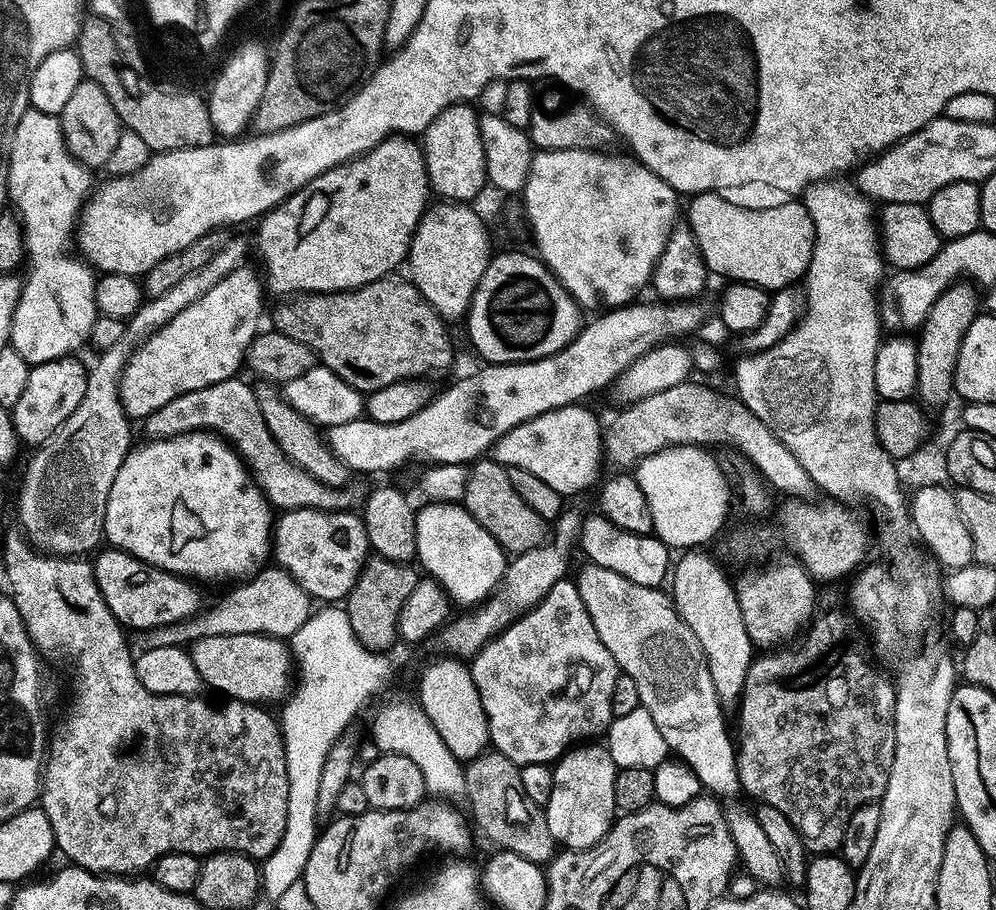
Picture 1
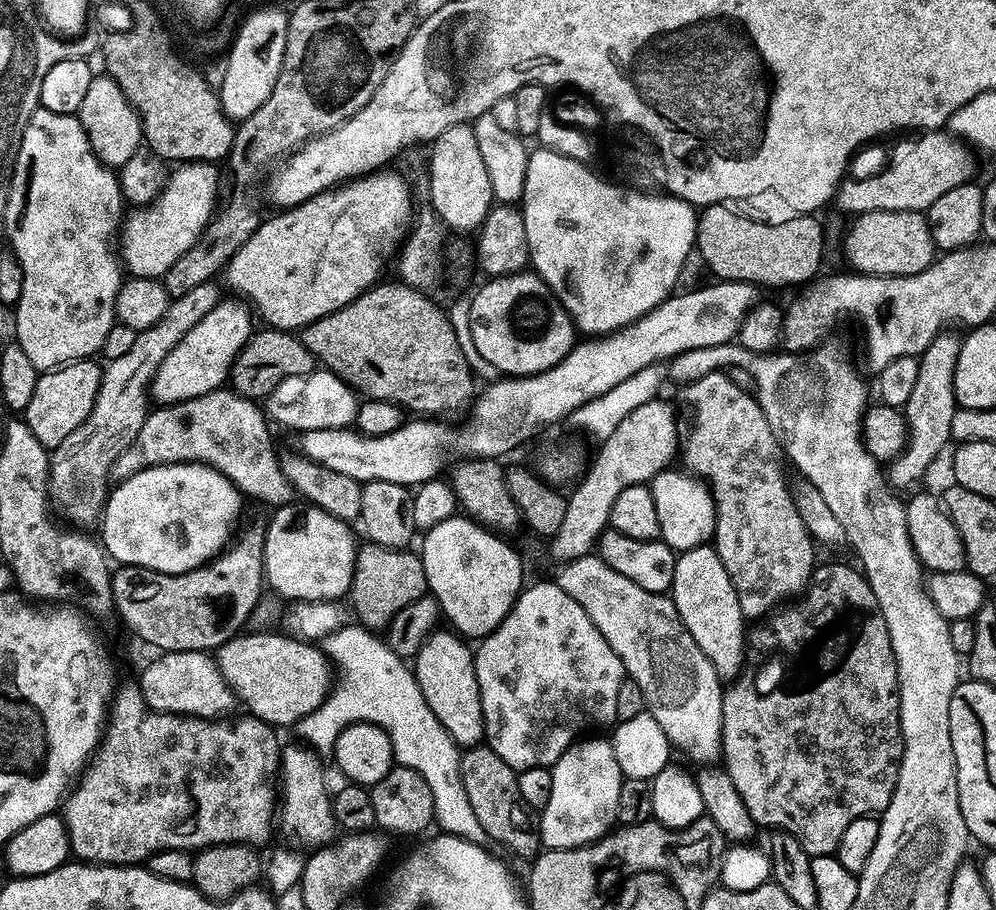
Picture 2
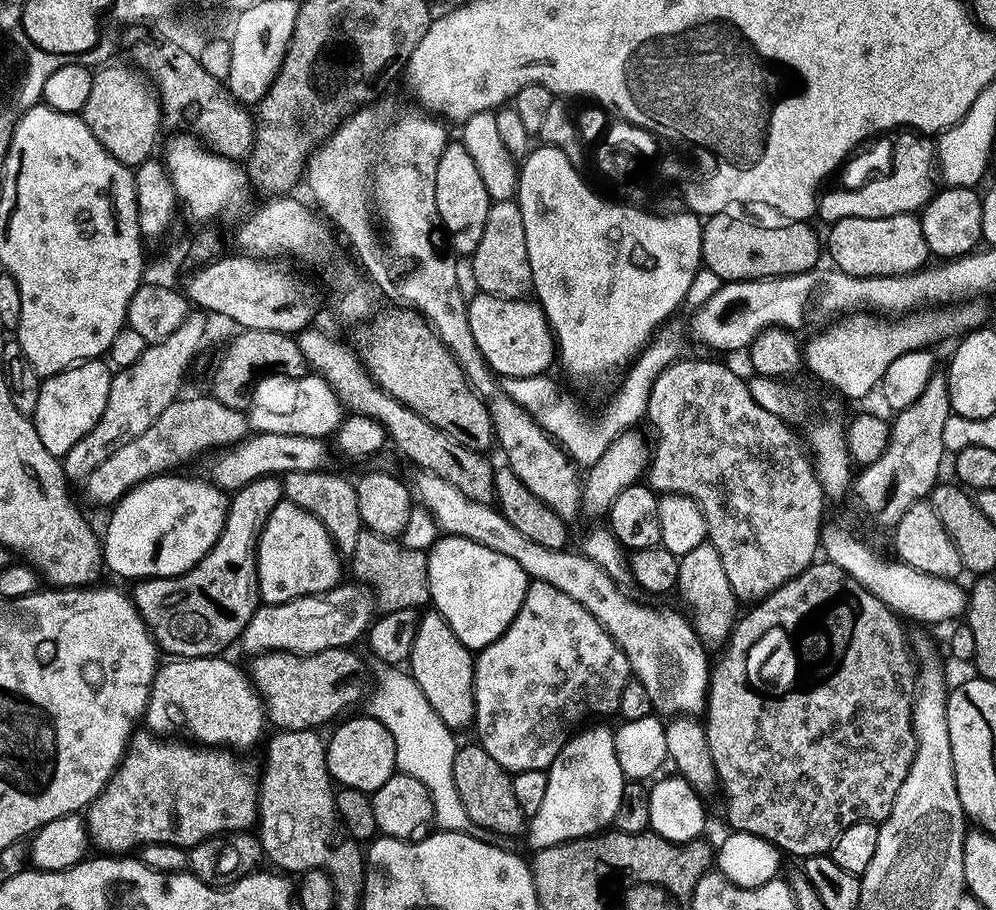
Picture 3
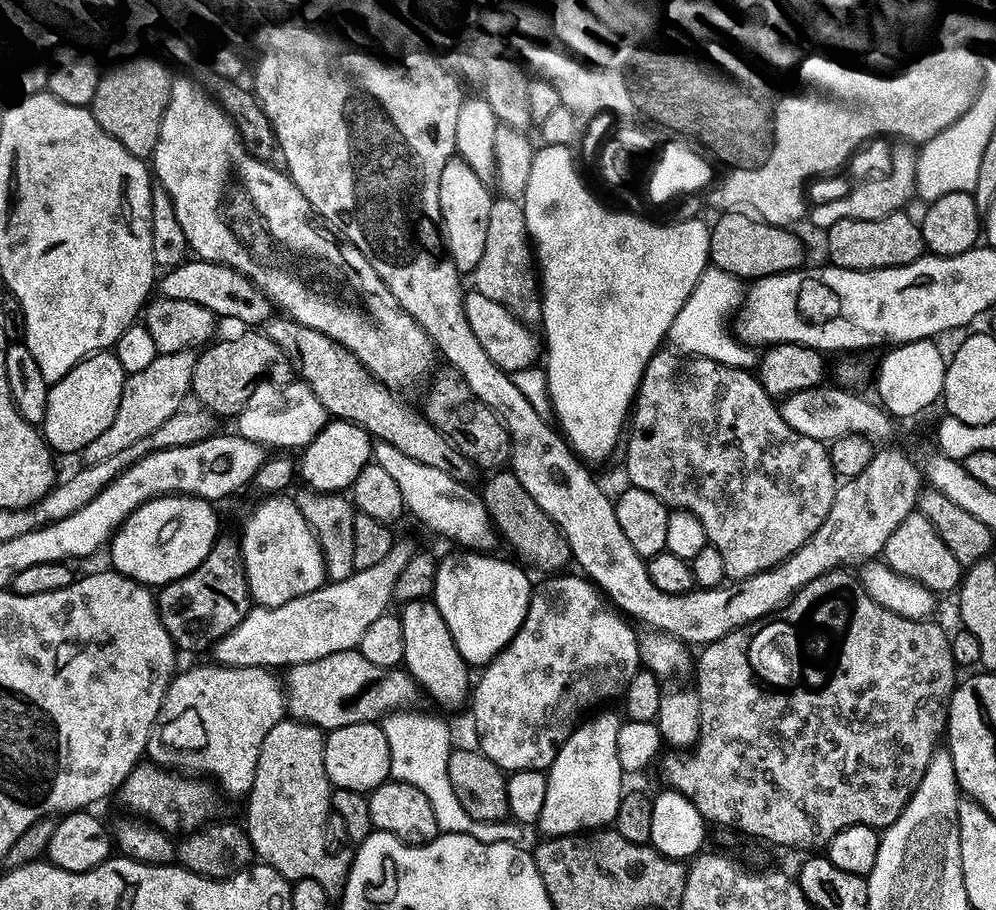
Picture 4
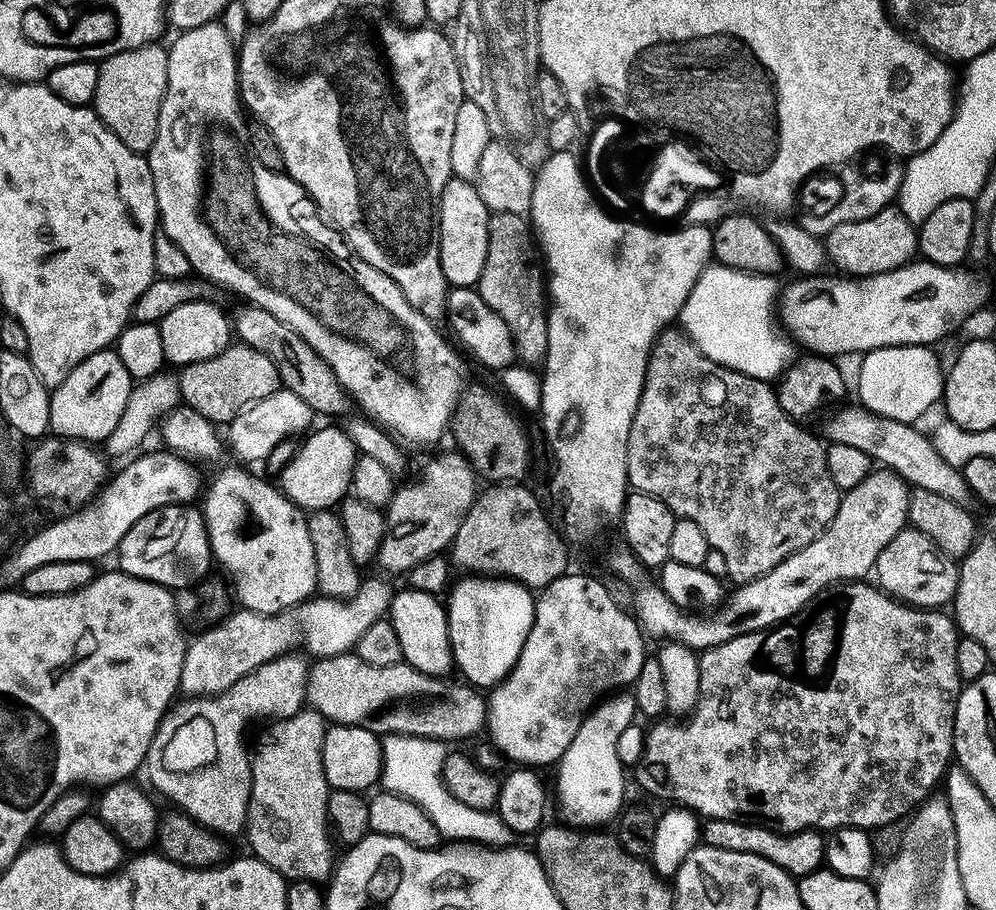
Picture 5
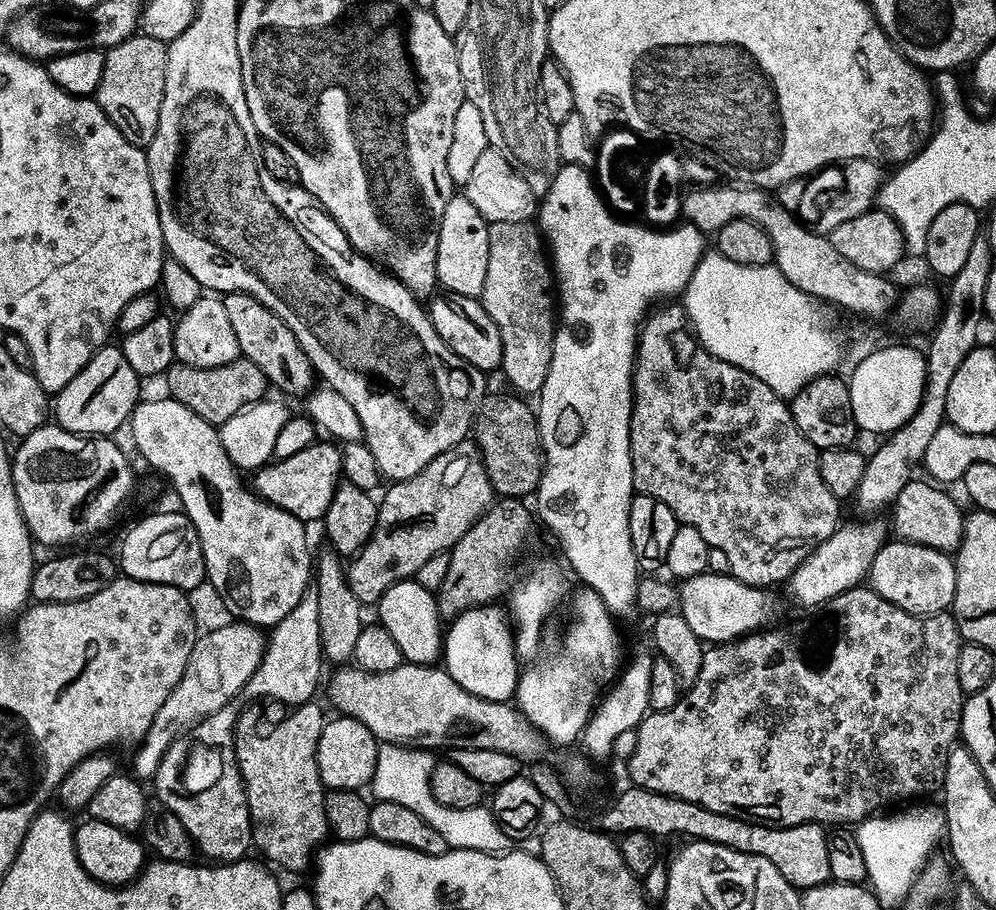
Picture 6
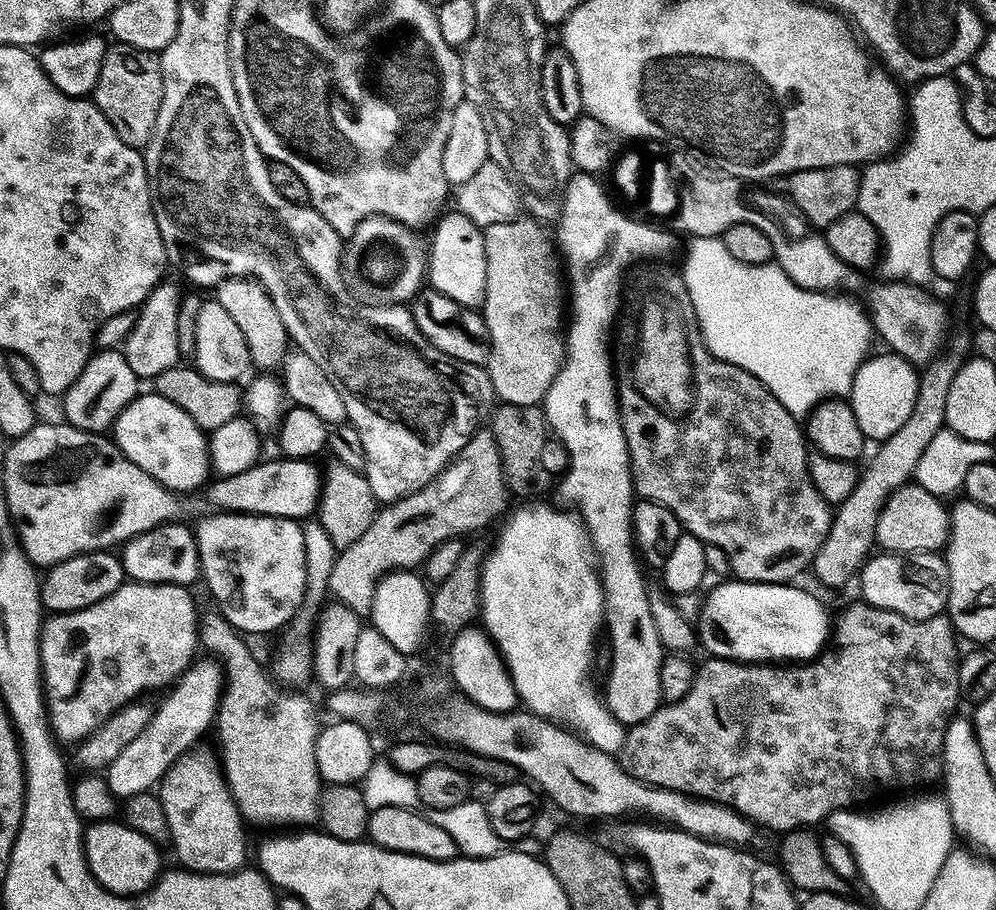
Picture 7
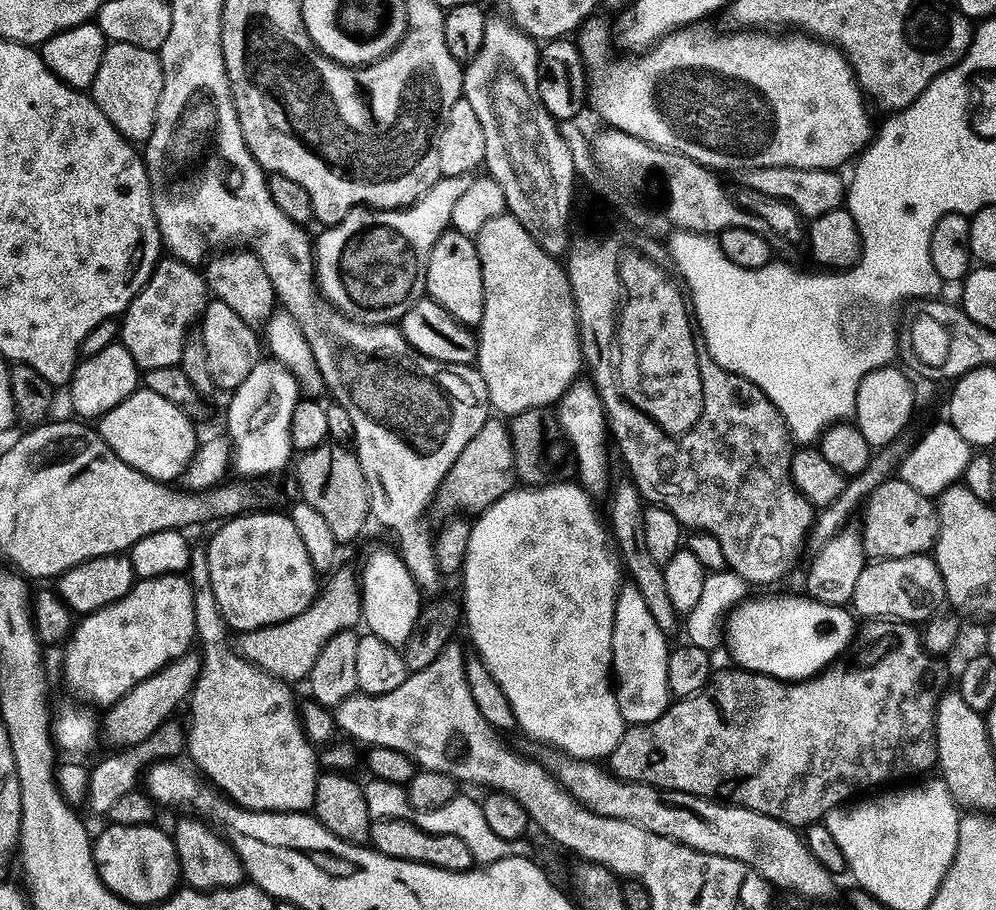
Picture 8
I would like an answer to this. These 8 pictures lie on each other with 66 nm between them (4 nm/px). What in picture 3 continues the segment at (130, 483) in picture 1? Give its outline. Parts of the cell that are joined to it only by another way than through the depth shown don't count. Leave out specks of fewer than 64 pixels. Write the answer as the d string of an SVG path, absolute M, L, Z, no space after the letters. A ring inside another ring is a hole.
M163 474L142 480L116 501L108 529L102 532L102 560L107 571L109 568L116 576L129 576L132 582L154 576L177 577L193 568L212 549L224 529L229 497L207 479L176 475Z

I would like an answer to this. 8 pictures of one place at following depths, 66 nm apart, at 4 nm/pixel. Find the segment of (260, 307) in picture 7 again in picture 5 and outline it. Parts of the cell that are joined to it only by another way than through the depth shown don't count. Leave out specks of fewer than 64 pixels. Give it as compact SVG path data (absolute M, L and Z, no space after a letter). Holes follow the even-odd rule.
M243 307L237 310L236 320L234 316L235 339L270 356L276 365L283 387L298 394L298 398L302 398L302 402L306 402L306 406L310 406L313 413L319 415L320 412L324 416L340 414L347 410L348 404L350 408L350 397L330 370L328 363L297 332L290 330L290 326L278 322L278 318L262 311L261 308Z

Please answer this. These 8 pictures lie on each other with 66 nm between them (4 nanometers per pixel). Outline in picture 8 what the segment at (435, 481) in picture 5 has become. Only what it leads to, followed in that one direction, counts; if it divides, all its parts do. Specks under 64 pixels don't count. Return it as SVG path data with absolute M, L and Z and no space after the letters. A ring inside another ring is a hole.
M489 418L466 442L466 450L458 454L454 466L446 474L436 492L435 511L440 511L444 518L452 518L457 514L479 514L485 512L498 498L502 498L517 487L516 451L512 445L512 434L509 425L500 418ZM340 566L325 580L328 581L325 584L323 581L316 599L302 614L277 624L267 624L249 632L239 633L240 655L285 683L298 684L300 680L305 681L318 661L318 654L322 654L326 642L330 642L330 638L342 631L355 629L355 624L359 625L362 620L360 581L357 573Z

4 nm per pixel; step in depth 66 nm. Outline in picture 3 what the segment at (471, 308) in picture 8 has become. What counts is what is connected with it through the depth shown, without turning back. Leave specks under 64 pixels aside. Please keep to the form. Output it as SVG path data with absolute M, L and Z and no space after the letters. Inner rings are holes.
M449 142L442 150L442 158L438 158L436 201L440 222L451 251L461 257L464 255L464 258L471 257L478 242L482 242L482 229L486 226L490 197L486 186L482 186L478 166L474 166L474 158L470 158L470 154L466 154L463 143Z

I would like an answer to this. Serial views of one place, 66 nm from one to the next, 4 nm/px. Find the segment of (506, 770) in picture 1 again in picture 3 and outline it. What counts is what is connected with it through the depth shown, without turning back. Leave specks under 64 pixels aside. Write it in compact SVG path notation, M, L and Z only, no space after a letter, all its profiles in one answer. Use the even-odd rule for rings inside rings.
M461 743L454 754L454 786L458 786L458 798L462 798L462 806L466 806L466 814L473 825L484 829L485 833L497 832L500 836L516 836L525 831L526 817L522 806L518 806L518 798L514 798L512 776L480 743Z

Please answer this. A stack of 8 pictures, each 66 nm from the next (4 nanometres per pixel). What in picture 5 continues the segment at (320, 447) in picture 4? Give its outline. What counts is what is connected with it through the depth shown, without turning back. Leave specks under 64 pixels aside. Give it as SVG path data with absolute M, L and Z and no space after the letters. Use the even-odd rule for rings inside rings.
M343 427L314 432L303 437L304 444L302 440L292 461L278 473L278 487L298 507L308 512L323 512L335 509L349 495L358 451Z

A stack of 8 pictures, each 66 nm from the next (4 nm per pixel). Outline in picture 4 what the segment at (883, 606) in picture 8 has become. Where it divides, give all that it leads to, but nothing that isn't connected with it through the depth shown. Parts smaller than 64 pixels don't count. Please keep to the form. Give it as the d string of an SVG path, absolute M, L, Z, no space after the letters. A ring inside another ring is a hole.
M914 510L909 516L902 518L898 530L894 530L894 534L890 534L890 539L886 541L882 559L898 574L926 586L937 594L955 593L960 587L962 566L958 558L950 554L950 546L942 542L942 534L934 530L934 524L919 510Z

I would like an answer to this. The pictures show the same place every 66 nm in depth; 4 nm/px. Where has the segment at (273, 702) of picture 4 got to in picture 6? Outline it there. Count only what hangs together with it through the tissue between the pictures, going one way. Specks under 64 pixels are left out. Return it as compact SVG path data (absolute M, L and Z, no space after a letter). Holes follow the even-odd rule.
M310 586L302 594L298 606L282 622L271 629L266 640L264 656L254 674L246 682L243 695L252 700L277 700L287 706L307 704L313 699L316 687L321 687L320 664L320 615L318 614L318 590ZM229 703L200 720L186 736L177 739L166 750L154 775L156 782L155 799L182 822L186 834L192 839L195 851L209 856L212 862L243 860L249 855L248 847L253 847L252 819L248 809L248 799L244 790L244 779L236 761L236 704Z

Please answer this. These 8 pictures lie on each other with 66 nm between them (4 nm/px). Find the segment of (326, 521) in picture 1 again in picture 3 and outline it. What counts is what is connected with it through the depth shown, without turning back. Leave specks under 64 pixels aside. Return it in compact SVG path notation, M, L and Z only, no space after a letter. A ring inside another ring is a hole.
M281 500L264 523L256 542L256 573L260 598L265 605L280 604L299 596L318 596L341 583L342 557L326 526L298 505Z

